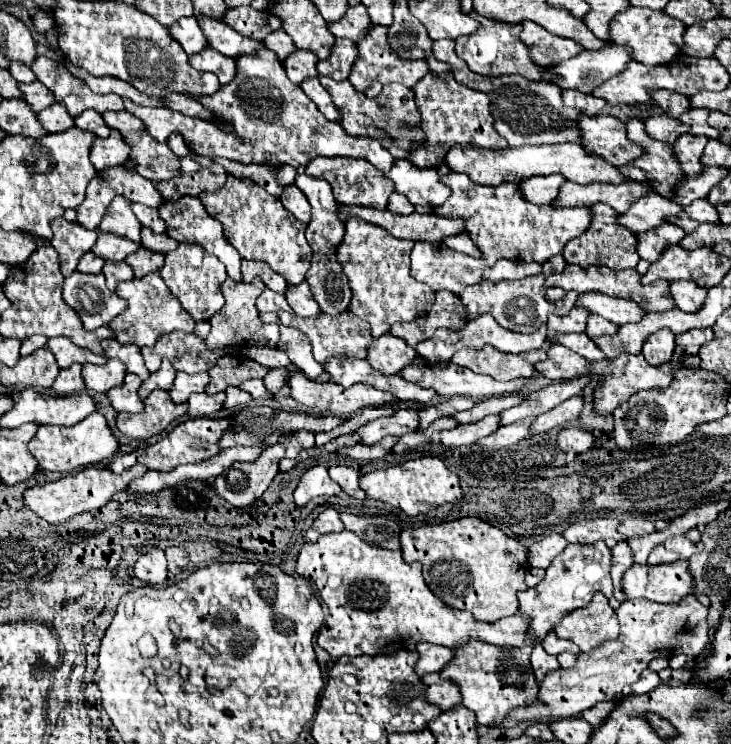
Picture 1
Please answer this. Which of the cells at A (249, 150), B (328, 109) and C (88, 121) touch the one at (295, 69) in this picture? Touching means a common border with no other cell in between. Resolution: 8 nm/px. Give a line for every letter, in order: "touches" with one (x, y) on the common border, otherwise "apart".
A: touches (287, 75)
B: touches (306, 78)
C: apart

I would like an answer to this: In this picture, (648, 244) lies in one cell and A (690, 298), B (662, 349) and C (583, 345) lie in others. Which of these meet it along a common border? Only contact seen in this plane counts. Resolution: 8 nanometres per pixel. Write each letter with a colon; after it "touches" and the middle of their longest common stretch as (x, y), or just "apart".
A: apart
B: apart
C: apart

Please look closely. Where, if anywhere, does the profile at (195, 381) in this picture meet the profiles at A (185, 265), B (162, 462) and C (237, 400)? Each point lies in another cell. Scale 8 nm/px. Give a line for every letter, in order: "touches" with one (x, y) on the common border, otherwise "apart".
A: apart
B: apart
C: apart

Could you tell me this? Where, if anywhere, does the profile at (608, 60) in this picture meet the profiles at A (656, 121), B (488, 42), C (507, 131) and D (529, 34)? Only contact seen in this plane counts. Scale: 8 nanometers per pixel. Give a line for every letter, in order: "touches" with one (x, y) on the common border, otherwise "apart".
A: apart
B: touches (549, 73)
C: touches (555, 84)
D: touches (564, 60)

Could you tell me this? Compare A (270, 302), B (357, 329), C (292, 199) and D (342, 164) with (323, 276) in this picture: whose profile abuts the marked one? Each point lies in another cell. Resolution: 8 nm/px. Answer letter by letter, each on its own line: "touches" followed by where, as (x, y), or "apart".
A: apart
B: touches (332, 314)
C: touches (307, 200)
D: touches (327, 182)

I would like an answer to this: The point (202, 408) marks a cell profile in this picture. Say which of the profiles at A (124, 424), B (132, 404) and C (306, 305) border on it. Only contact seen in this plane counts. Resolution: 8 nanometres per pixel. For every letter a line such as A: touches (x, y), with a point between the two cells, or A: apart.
A: touches (187, 409)
B: apart
C: apart

